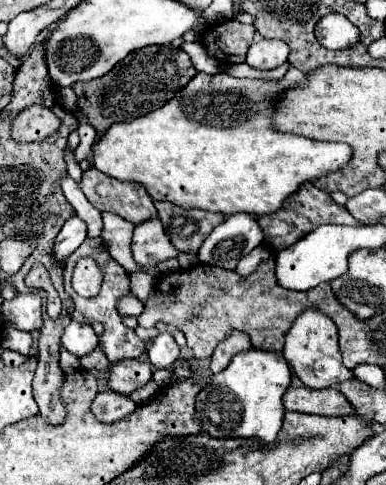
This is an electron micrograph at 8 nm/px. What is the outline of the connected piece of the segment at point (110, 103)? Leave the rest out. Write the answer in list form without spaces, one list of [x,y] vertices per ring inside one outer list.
[[[153,45],[133,51],[103,77],[75,83],[73,91],[77,93],[79,109],[87,115],[89,125],[93,125],[99,135],[105,135],[113,123],[131,121],[163,107],[193,79],[195,73],[197,69],[193,67],[187,53],[181,49]]]

